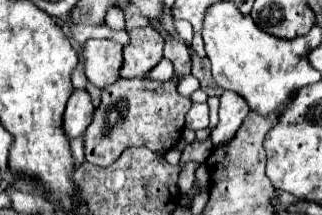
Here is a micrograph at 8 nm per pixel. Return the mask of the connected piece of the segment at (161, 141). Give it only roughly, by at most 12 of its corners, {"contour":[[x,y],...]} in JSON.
{"contour":[[165,42],[167,82],[121,78],[85,130],[85,160],[113,164],[129,146],[165,154],[193,104],[177,84],[191,56]]}

